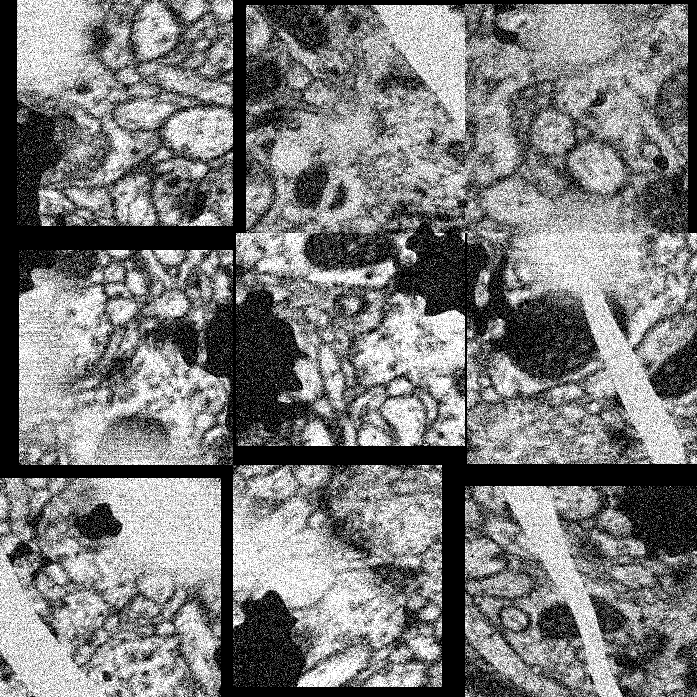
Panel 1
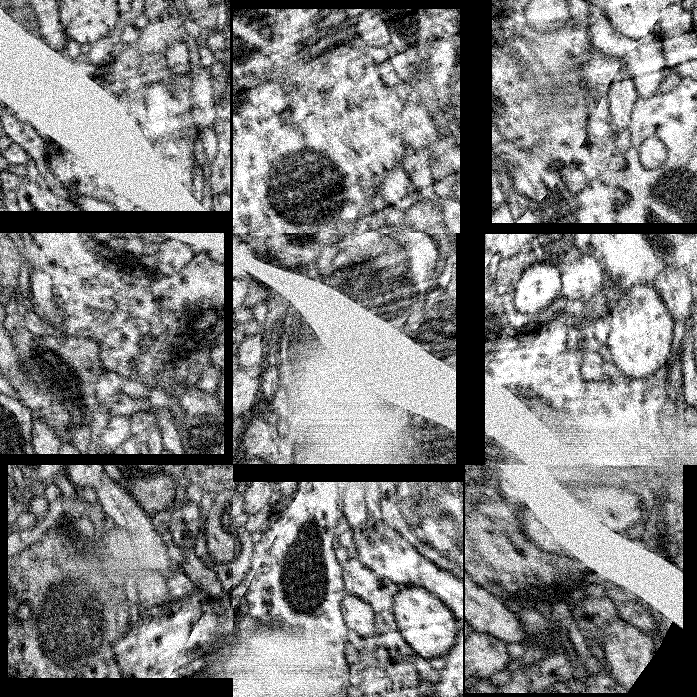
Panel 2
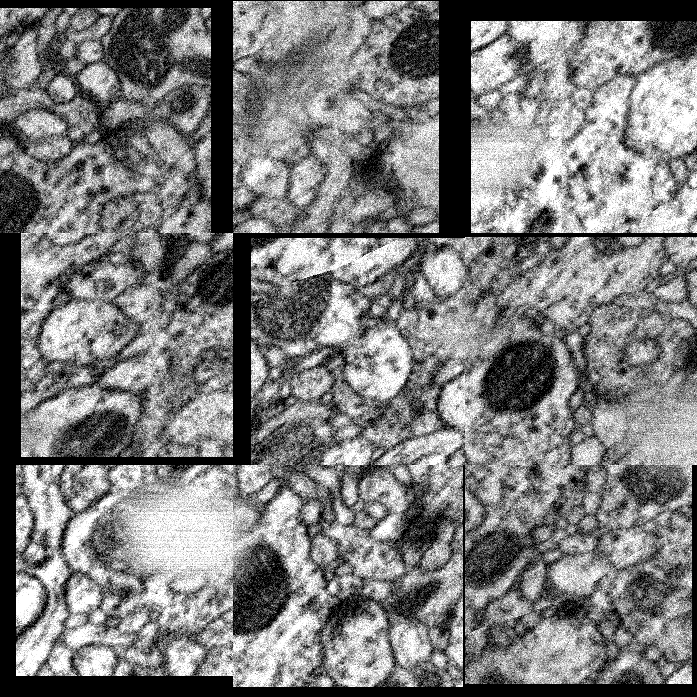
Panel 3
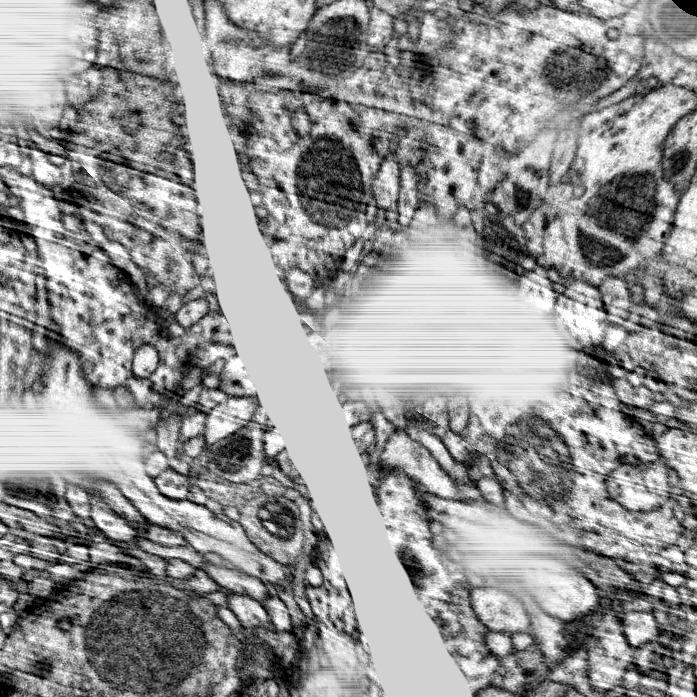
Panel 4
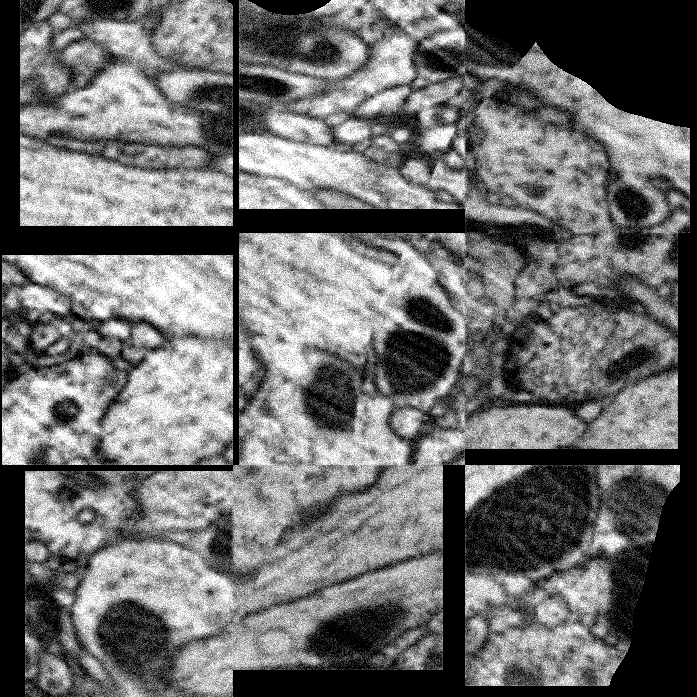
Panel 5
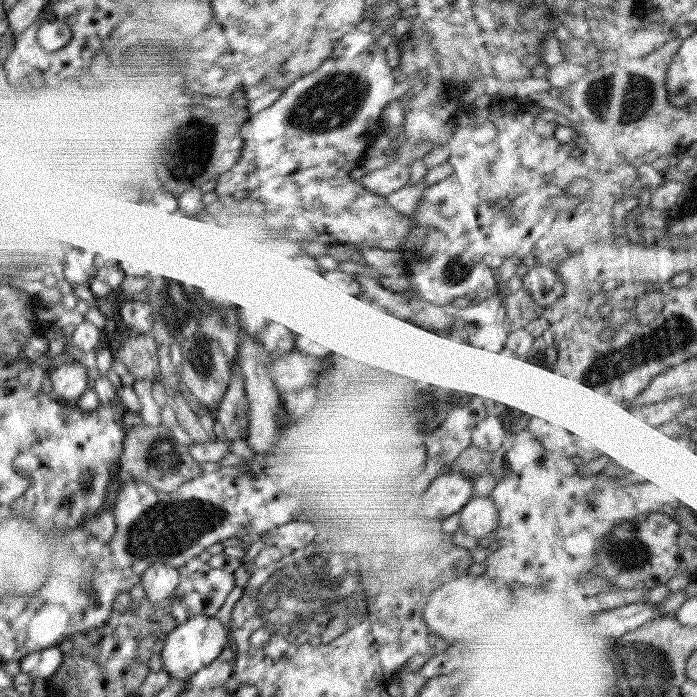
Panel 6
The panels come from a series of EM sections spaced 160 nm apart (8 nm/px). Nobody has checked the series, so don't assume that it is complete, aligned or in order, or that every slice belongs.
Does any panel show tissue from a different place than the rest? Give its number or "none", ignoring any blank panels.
5

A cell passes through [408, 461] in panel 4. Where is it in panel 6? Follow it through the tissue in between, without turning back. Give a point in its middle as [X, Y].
[262, 401]

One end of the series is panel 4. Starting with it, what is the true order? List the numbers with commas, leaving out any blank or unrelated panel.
4, 2, 6, 1, 3

